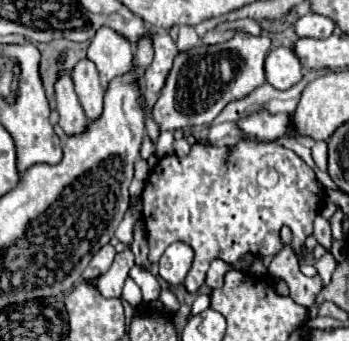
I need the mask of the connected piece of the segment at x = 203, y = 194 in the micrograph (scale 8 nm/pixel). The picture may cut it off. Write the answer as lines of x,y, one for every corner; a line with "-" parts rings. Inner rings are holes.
242,138
234,146
210,146
210,144
194,144
190,154
184,158
178,158
176,154
164,156
154,170
150,172
148,184
144,188
144,224
148,232
148,260
158,262
162,252
172,244
172,242
186,242
194,250
194,262
192,268
184,280
184,288
194,294
206,278
208,266
214,258
222,258
230,264
236,264
244,254
254,254
254,256
264,256
272,258
282,250
282,240
280,240
280,228
288,226
292,232
292,250
302,258
302,244
304,240
312,234
312,222
316,214
320,212
324,198
322,198
322,186
314,174
314,170
292,150
270,142
254,142
248,138
-
272,168
278,174
278,182
274,186
260,186
258,184
258,172

